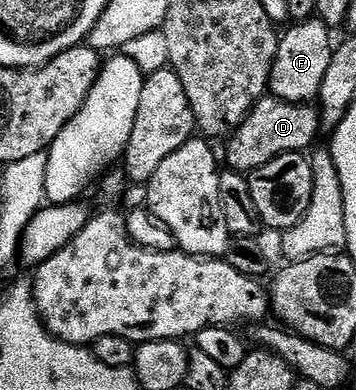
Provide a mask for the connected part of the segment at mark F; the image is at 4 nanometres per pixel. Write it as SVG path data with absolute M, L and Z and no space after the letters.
M318 17L307 19L303 23L288 26L279 36L279 48L277 57L273 61L273 73L271 74L270 94L276 95L281 101L290 103L309 103L314 104L321 93L321 85L325 82L325 72L329 70L329 61L333 61L335 47L331 43L332 28L321 22Z

